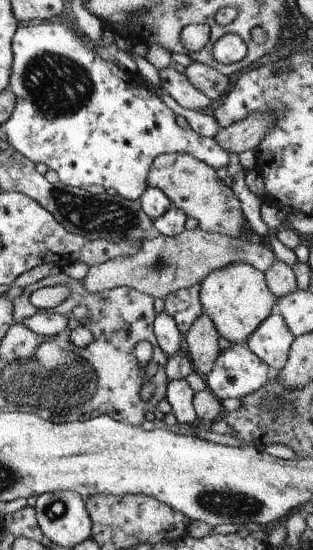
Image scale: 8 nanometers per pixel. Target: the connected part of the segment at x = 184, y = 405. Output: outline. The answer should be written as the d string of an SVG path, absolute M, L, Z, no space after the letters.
M185 378L169 380L166 383L166 400L171 406L171 412L176 419L177 429L191 423L196 415L192 406L194 391Z

